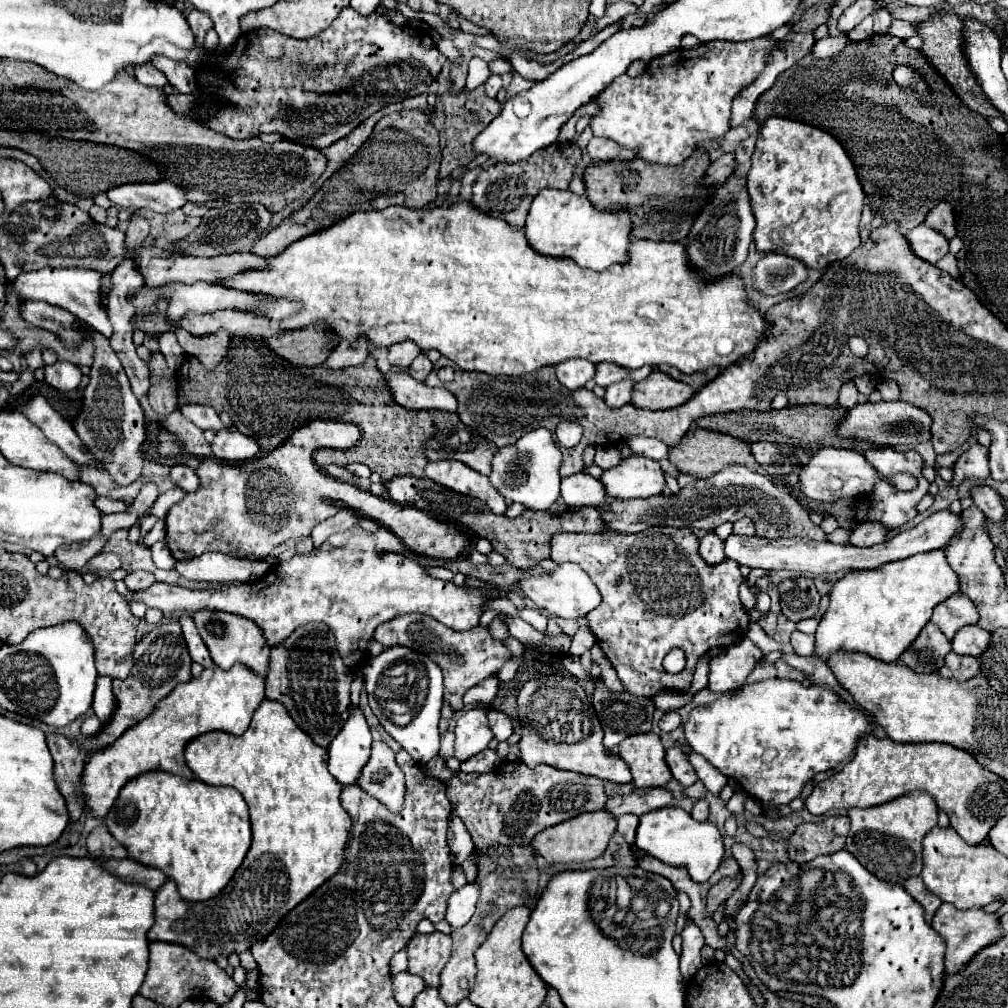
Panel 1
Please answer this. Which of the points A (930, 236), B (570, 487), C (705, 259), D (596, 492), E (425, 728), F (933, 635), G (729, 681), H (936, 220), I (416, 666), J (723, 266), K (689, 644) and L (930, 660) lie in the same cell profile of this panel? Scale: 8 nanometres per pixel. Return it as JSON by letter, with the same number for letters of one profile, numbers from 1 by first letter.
{"A":1,"B":2,"C":3,"D":2,"E":4,"F":5,"G":6,"H":7,"I":4,"J":3,"K":8,"L":5}

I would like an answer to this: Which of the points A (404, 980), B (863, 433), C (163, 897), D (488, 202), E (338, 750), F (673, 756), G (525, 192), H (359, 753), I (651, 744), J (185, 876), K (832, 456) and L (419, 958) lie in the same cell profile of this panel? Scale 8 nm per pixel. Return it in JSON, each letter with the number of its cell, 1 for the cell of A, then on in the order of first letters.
{"A":1,"B":2,"C":3,"D":4,"E":5,"F":6,"G":4,"H":5,"I":7,"J":8,"K":9,"L":10}

